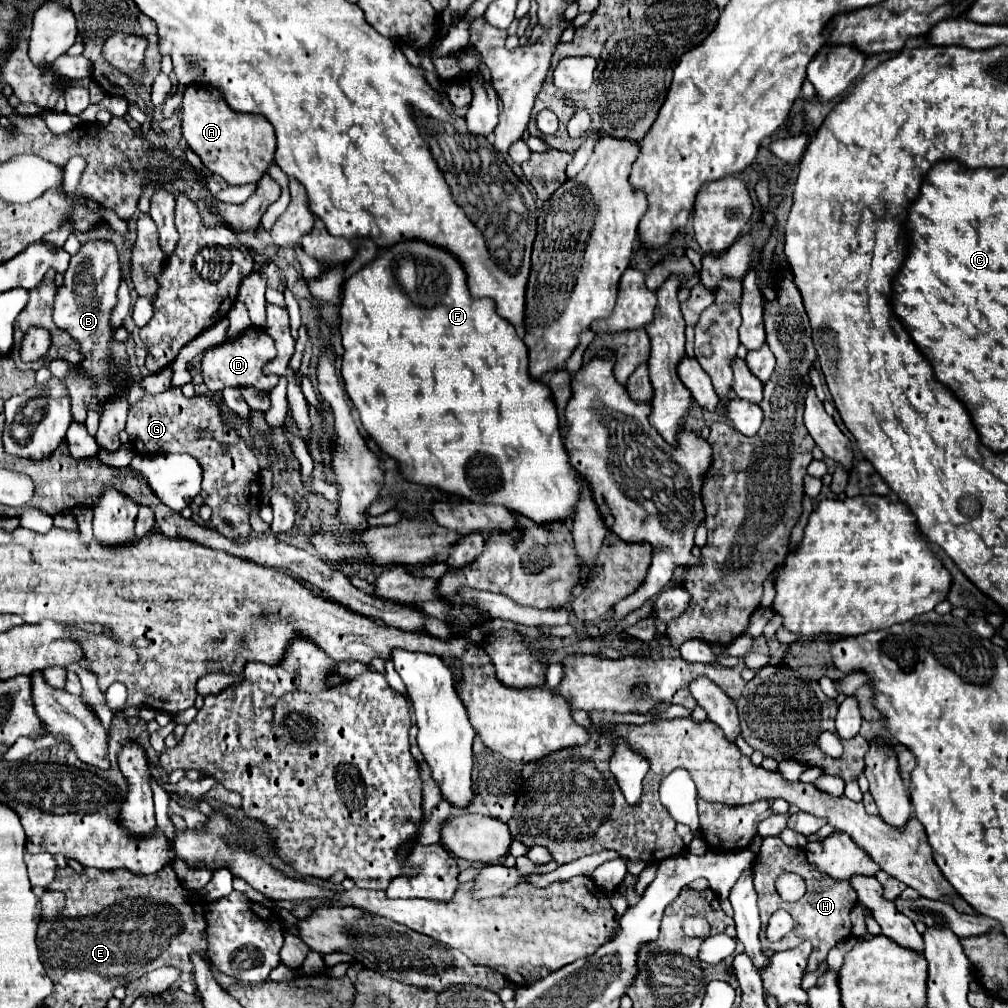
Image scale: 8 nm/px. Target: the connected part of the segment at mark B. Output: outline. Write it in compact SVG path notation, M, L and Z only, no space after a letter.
M87 240L81 244L77 254L71 256L69 268L65 272L65 282L63 286L57 288L55 294L55 312L53 320L59 328L67 330L79 344L81 352L85 354L85 360L79 364L79 368L87 368L95 372L97 384L99 384L99 394L93 396L89 382L79 376L67 378L67 388L71 394L71 412L75 422L85 422L87 408L101 410L101 404L117 394L117 388L127 384L131 380L129 366L127 366L127 356L125 356L125 346L123 342L111 344L113 330L109 328L109 312L117 302L117 288L121 280L121 264L119 264L119 254L117 248L111 240Z

